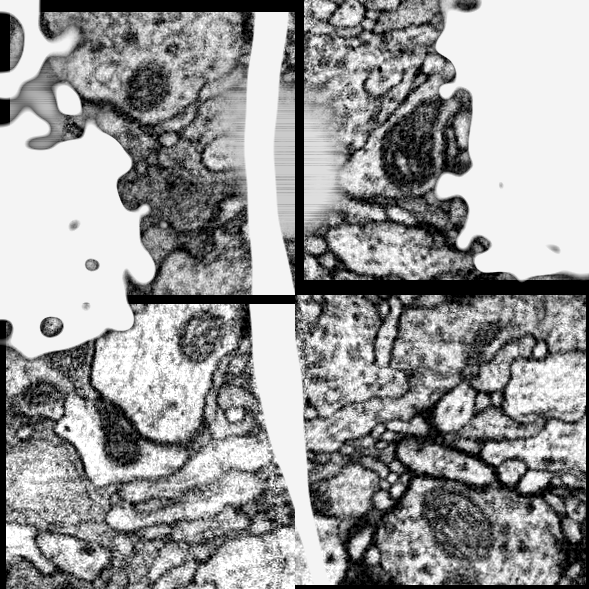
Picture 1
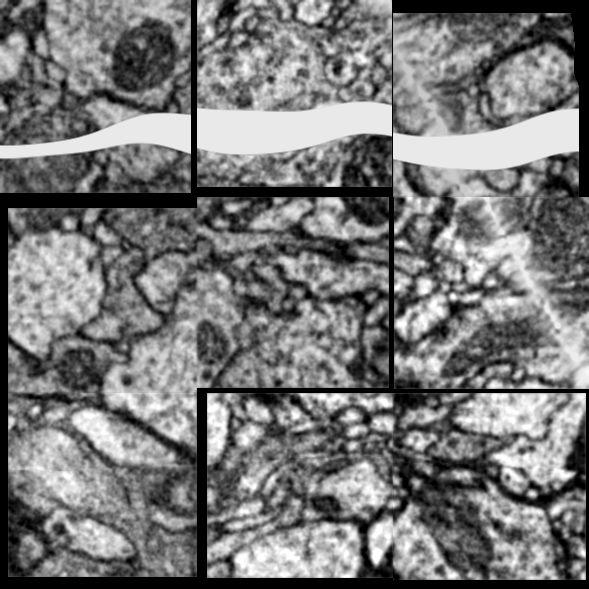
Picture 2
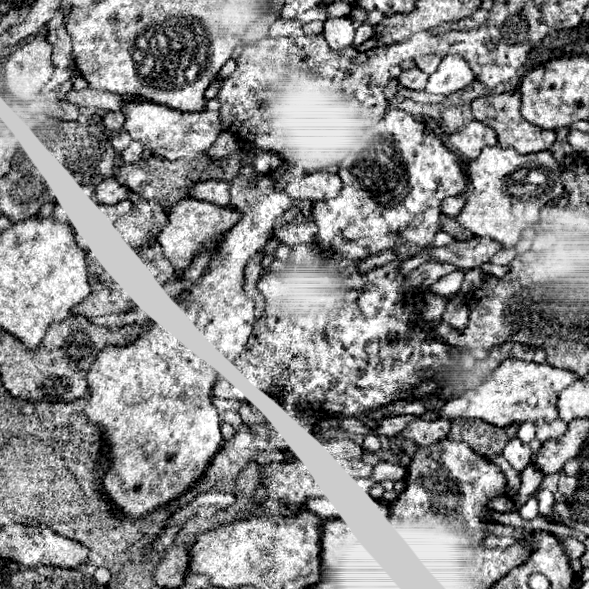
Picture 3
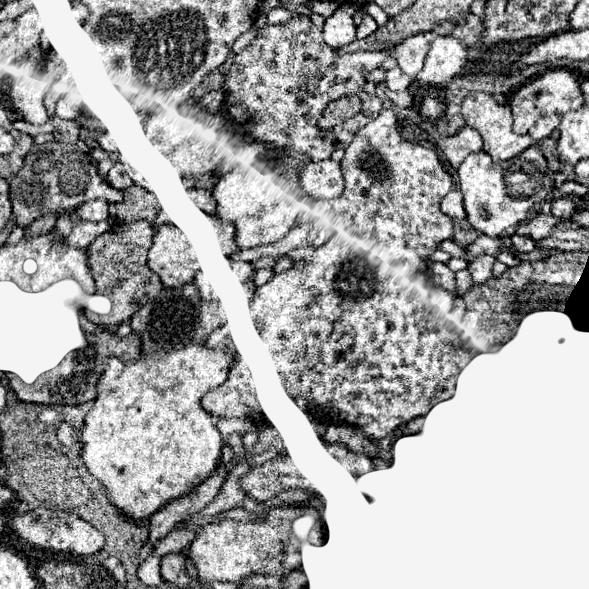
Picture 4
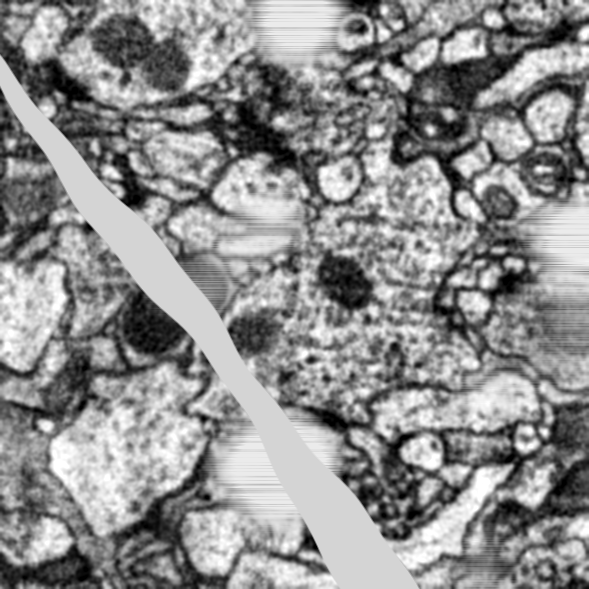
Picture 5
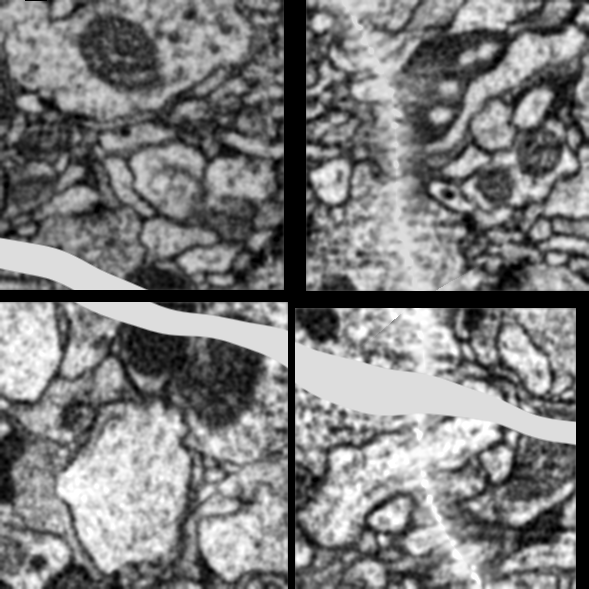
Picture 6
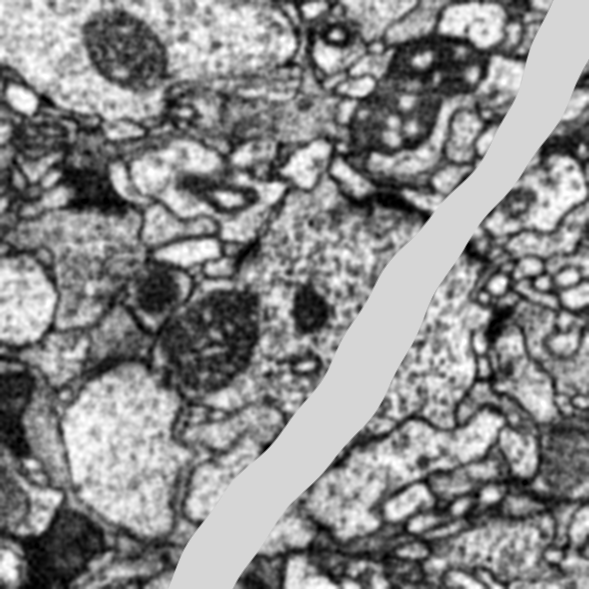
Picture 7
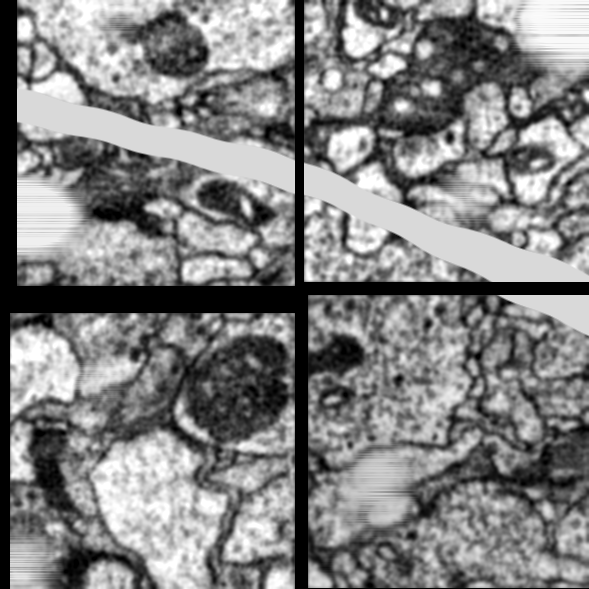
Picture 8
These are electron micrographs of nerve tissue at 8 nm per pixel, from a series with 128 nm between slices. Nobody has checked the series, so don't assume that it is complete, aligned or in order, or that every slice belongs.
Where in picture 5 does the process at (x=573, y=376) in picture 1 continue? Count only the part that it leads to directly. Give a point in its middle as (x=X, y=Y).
(x=508, y=398)

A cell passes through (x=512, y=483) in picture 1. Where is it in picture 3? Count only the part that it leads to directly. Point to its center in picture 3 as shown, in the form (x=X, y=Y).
(x=518, y=454)

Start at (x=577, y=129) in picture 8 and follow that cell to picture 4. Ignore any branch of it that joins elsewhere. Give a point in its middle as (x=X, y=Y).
(x=586, y=168)

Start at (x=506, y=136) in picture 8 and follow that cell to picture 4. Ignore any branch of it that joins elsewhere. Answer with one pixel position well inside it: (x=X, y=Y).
(x=538, y=108)

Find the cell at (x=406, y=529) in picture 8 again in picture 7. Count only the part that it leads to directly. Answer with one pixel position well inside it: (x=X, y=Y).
(x=510, y=548)

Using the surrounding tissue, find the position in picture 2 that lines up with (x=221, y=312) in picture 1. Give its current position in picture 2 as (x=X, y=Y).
(x=229, y=315)

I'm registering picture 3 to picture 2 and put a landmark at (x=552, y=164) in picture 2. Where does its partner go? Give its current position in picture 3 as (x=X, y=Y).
(x=588, y=125)

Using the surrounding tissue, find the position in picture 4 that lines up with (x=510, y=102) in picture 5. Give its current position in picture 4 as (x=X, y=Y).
(x=502, y=98)

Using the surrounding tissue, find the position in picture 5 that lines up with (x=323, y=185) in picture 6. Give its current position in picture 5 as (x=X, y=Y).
(x=334, y=175)

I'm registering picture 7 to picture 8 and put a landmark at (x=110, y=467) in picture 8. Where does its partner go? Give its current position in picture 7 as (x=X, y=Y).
(x=83, y=419)

